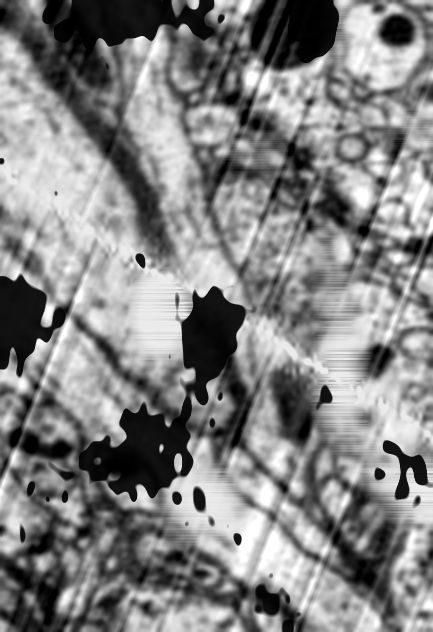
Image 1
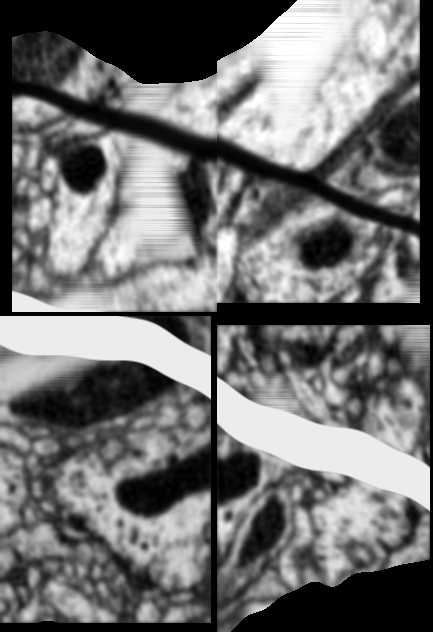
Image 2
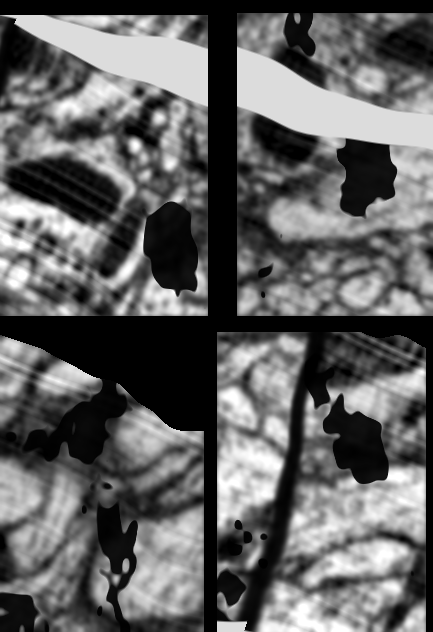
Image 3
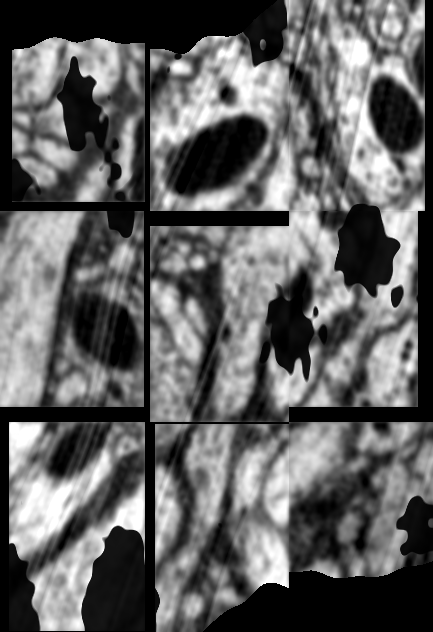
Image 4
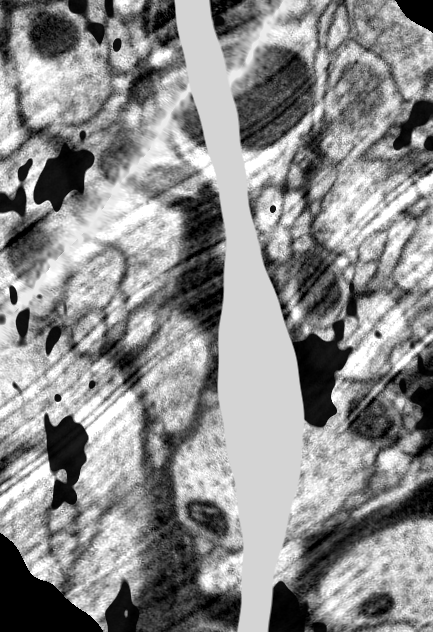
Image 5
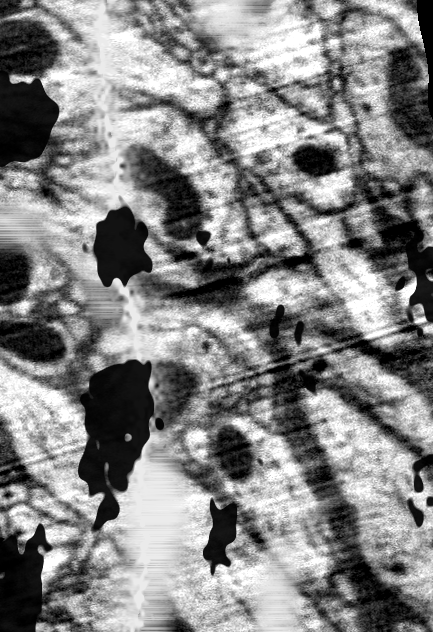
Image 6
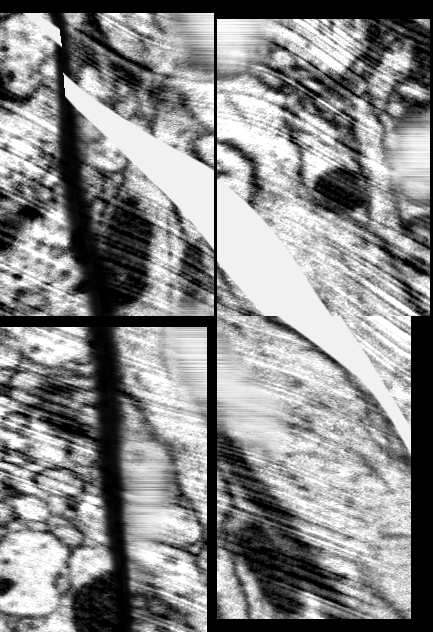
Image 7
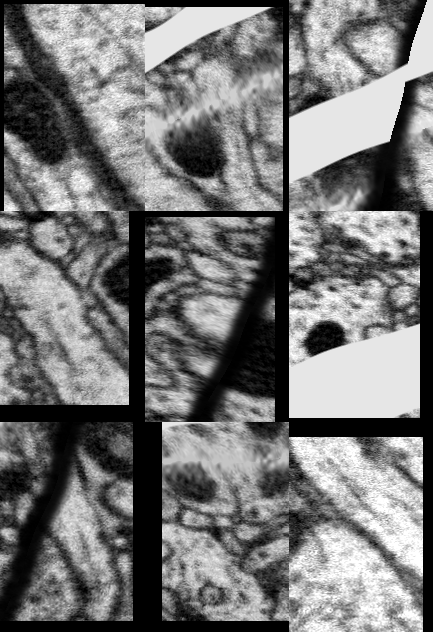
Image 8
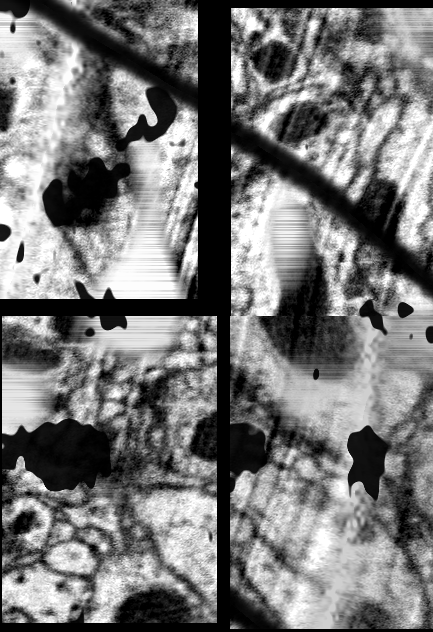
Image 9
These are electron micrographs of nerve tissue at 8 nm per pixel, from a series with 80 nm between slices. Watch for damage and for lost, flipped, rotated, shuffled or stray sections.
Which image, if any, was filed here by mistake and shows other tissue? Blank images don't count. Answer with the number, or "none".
5

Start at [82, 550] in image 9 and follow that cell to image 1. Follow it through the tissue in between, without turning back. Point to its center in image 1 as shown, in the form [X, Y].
[385, 44]

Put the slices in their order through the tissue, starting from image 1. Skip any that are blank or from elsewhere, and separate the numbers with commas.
1, 7, 8, 2, 9, 3, 4, 6

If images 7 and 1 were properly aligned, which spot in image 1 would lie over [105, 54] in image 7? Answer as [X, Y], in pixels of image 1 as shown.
[373, 585]

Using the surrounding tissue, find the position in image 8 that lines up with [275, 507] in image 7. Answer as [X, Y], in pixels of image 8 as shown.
[53, 72]

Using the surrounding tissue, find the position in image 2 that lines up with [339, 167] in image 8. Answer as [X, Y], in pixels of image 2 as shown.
[77, 410]

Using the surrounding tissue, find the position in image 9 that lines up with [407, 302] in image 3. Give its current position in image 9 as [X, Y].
[80, 601]

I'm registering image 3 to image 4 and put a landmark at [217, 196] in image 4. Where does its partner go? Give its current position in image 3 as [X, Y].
[94, 163]

